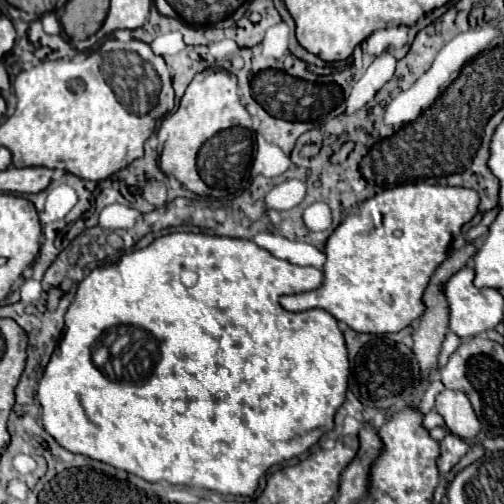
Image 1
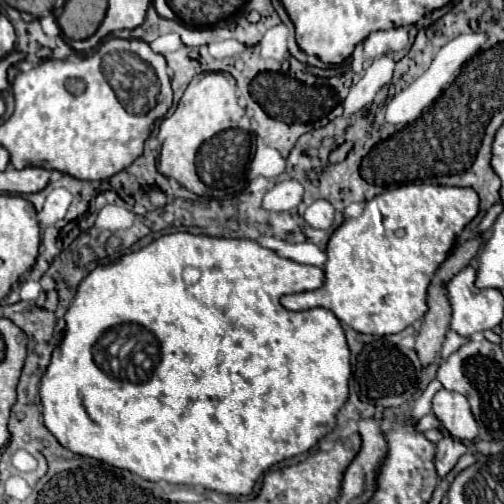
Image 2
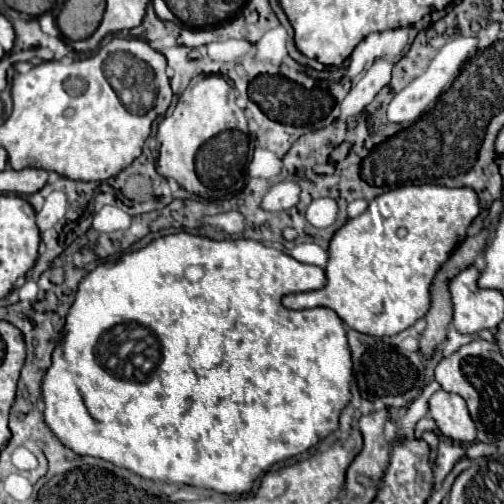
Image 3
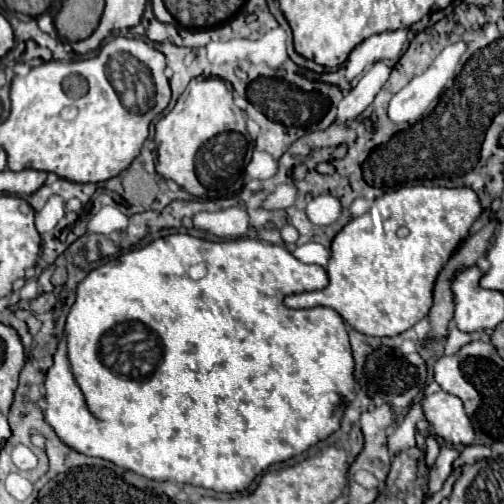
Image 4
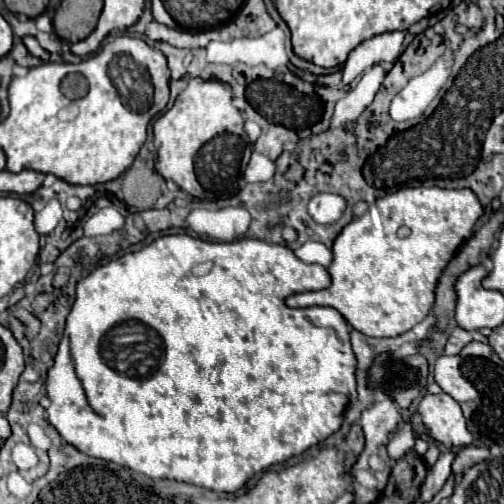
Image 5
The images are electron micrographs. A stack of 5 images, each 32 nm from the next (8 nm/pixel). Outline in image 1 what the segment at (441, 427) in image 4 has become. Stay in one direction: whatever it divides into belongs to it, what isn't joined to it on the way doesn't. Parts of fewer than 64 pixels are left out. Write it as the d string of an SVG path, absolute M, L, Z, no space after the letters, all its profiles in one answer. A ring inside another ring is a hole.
M444 390L436 396L436 410L442 414L446 428L464 438L472 440L480 432L480 420L464 392L458 390Z

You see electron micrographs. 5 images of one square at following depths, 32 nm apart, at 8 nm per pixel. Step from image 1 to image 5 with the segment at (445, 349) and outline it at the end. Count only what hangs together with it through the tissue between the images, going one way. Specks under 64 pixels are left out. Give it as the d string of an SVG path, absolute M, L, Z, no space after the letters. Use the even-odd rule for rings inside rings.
M454 328L452 330L452 334L450 334L450 338L448 338L448 342L446 342L446 354L456 354L456 352L460 352L468 342L472 342L472 340L484 340L486 342L486 336L482 336L480 332L468 332L468 330L462 330L462 328Z

